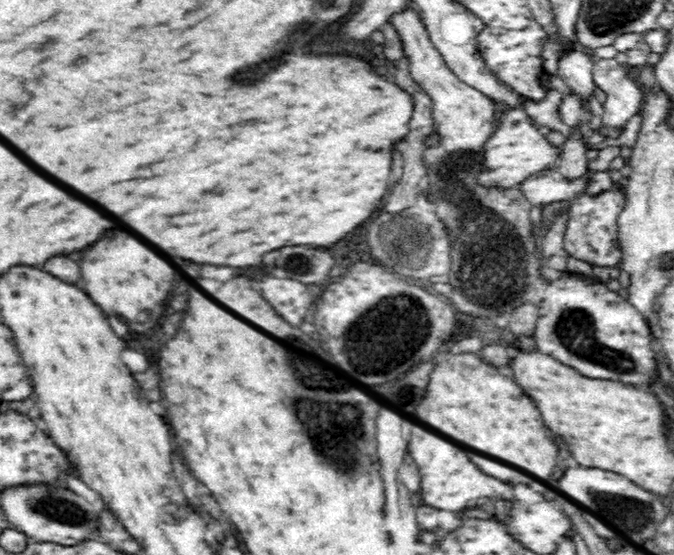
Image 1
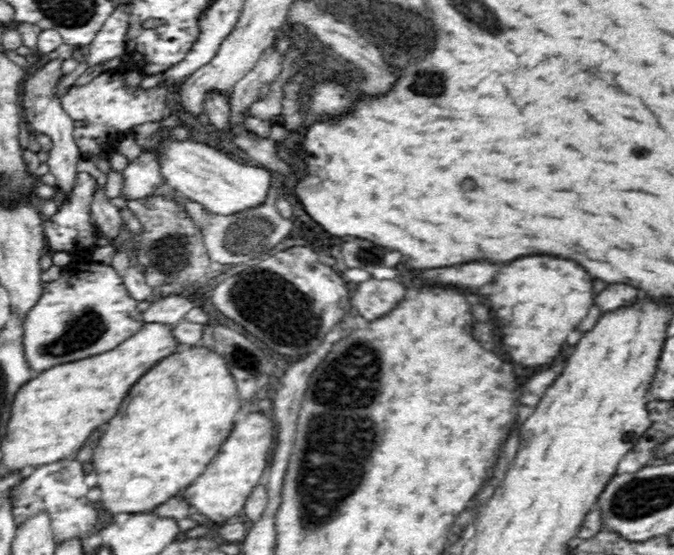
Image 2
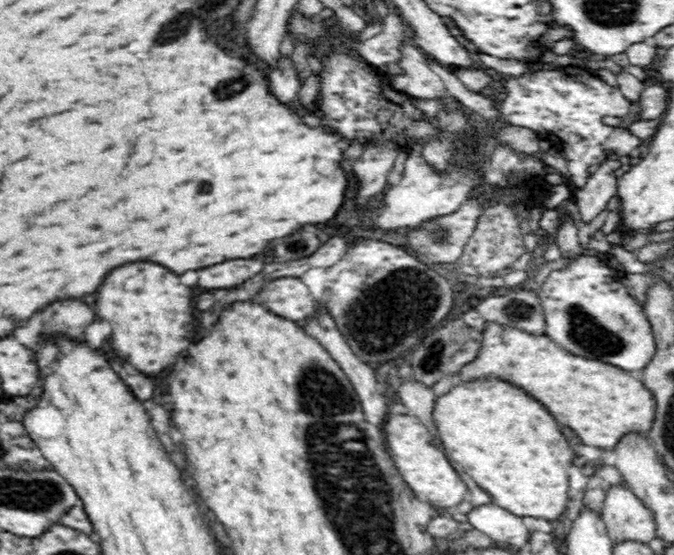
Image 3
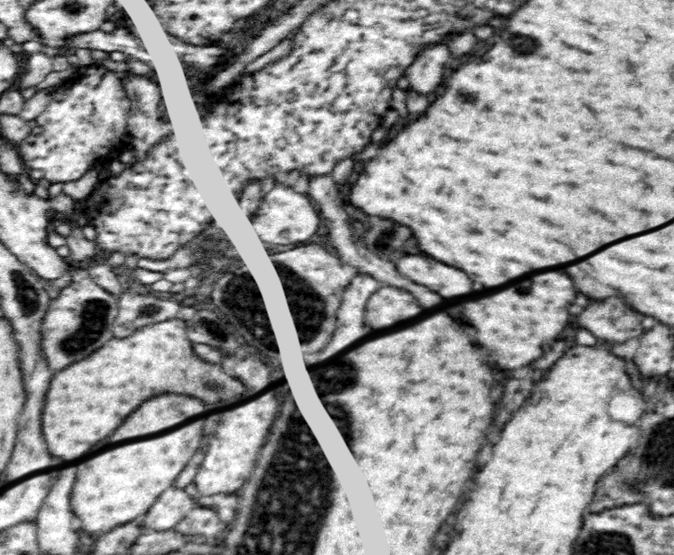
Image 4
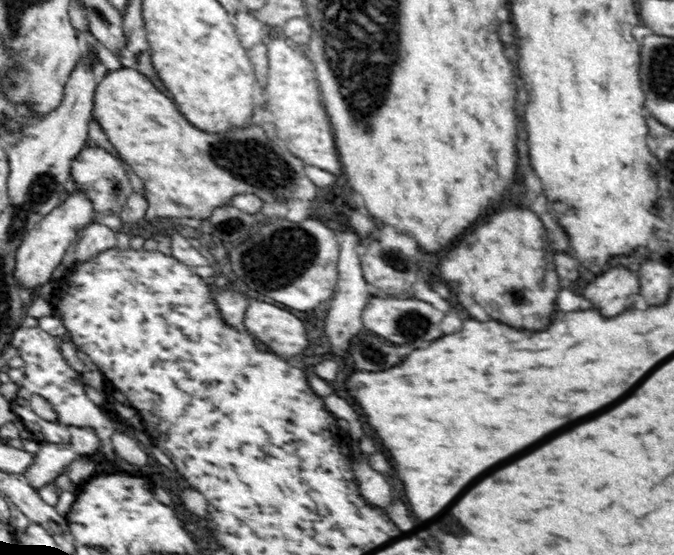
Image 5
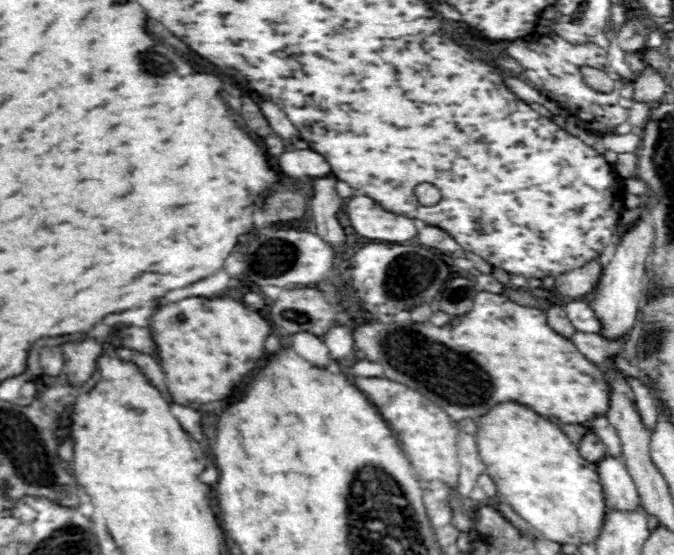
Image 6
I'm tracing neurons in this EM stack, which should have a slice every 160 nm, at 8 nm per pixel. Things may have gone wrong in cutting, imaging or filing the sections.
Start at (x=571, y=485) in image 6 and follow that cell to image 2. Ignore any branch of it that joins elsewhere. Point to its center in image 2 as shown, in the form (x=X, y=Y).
(x=169, y=424)

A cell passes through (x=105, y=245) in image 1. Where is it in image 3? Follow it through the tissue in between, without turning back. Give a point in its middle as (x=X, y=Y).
(x=154, y=319)

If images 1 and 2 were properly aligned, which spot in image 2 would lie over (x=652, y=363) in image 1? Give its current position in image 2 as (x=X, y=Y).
(x=14, y=355)

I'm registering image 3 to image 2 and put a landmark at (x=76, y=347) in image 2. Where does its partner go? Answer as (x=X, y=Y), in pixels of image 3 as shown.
(x=602, y=352)

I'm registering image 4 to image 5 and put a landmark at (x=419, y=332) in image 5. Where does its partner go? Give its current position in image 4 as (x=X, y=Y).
(x=431, y=261)

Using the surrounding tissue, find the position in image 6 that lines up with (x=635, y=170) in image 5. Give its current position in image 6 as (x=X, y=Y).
(x=83, y=462)

